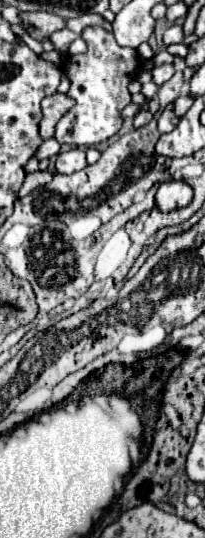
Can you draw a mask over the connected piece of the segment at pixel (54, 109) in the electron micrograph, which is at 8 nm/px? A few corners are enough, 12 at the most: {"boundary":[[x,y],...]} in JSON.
{"boundary":[[54,93],[42,99],[38,131],[54,137],[62,113],[74,105],[70,97]]}

